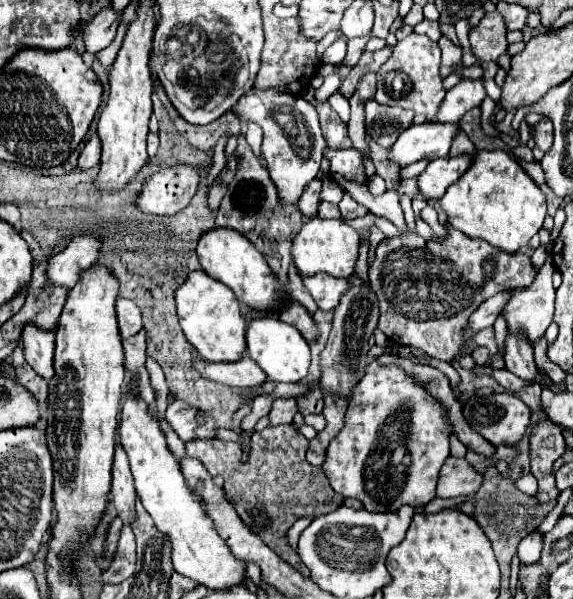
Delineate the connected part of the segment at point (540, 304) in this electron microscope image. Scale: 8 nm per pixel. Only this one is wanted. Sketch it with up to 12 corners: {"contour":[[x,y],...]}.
{"contour":[[554,261],[504,307],[510,331],[538,341],[554,317]]}

